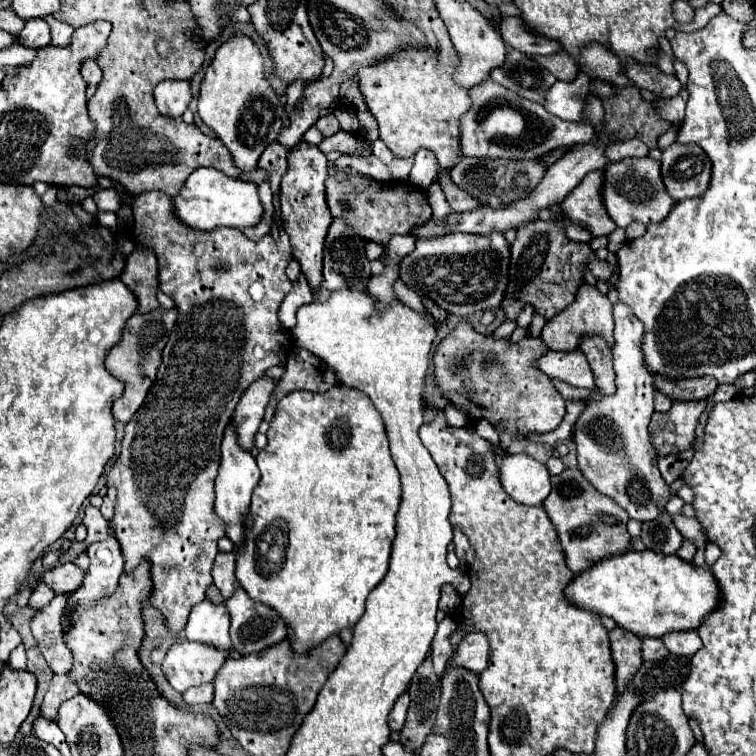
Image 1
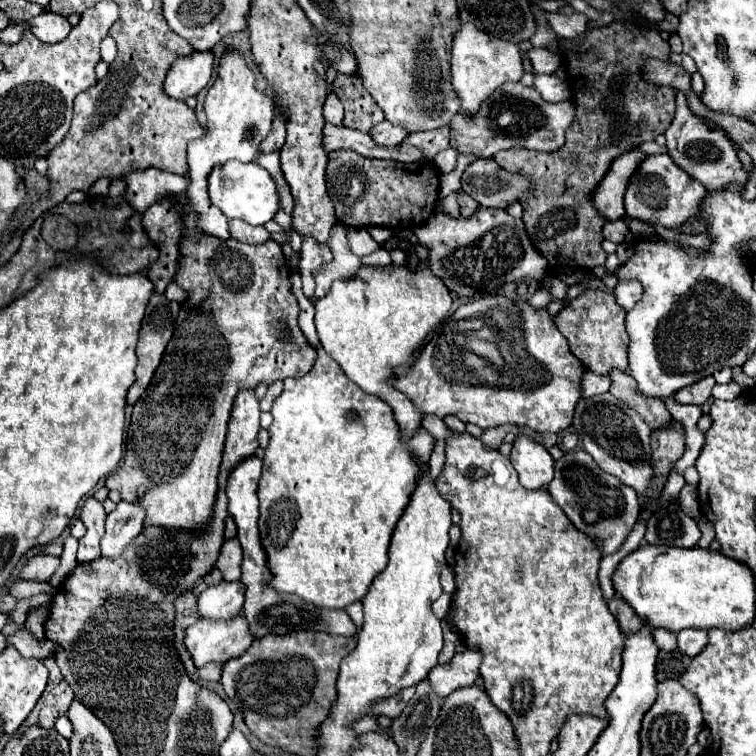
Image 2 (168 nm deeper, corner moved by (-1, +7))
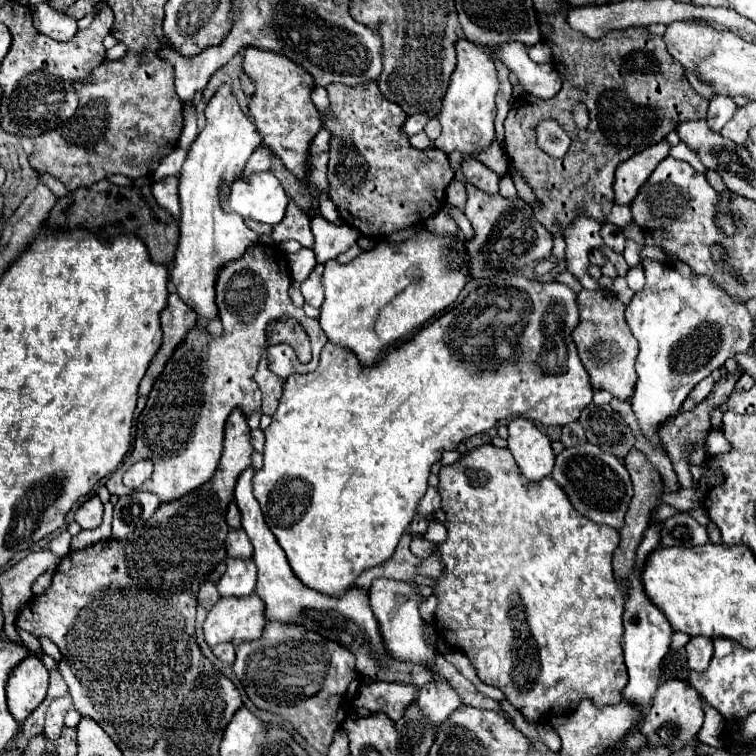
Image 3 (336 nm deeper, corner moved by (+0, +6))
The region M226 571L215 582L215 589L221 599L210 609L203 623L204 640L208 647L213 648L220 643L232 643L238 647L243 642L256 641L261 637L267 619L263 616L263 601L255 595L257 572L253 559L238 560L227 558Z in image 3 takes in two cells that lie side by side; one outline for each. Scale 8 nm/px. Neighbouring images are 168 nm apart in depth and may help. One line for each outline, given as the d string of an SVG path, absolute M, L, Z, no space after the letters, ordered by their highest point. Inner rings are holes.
M227 558L225 560L226 571L215 582L215 589L221 598L247 597L255 592L257 583L257 572L253 559L238 560Z
M255 592L247 597L221 598L203 623L204 640L210 648L220 643L232 643L238 647L243 642L258 640L265 625L263 601Z

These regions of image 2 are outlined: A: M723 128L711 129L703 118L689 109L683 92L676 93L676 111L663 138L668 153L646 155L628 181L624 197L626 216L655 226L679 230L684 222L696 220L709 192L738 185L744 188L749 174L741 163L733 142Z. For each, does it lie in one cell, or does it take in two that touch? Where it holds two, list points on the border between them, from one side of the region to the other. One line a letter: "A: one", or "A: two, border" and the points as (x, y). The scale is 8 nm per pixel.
A: two, border (668, 152), (668, 155), (679, 166), (709, 191)

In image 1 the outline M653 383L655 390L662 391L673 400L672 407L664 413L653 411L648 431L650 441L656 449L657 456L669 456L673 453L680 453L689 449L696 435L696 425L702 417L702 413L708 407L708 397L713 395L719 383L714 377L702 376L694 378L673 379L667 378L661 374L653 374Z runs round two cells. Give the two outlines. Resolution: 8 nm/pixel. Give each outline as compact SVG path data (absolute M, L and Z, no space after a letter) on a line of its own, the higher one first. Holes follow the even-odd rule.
M653 374L653 383L655 390L678 402L699 402L713 395L719 385L709 376L673 379L661 374Z
M707 398L699 402L673 400L669 411L653 411L648 431L657 456L669 456L689 449L696 437L696 425L707 407Z

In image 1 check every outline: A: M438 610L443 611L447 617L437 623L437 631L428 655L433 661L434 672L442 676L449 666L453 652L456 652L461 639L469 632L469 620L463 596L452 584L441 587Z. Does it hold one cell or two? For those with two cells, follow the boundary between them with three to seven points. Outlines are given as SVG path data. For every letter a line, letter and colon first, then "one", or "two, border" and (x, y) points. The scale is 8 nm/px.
A: two, border (447, 616), (456, 626), (448, 639), (453, 651)

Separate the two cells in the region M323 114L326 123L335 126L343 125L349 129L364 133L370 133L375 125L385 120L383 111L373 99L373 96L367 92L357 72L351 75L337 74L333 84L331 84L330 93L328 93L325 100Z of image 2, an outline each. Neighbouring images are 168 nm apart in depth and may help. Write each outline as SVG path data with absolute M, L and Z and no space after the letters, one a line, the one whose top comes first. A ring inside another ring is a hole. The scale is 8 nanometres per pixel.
M357 72L351 75L337 74L330 92L337 94L344 107L343 126L370 133L375 125L385 120L383 111L367 92Z
M334 92L328 93L323 114L326 123L334 124L335 126L343 125L344 107Z

